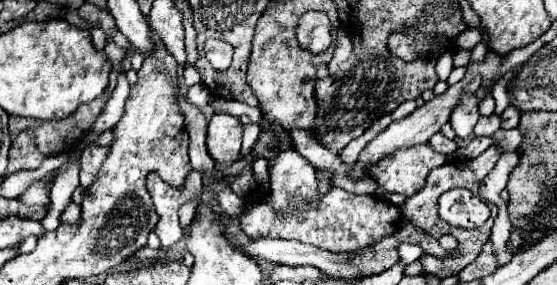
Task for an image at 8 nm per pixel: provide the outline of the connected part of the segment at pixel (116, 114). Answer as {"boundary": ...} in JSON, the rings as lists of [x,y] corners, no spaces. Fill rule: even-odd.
{"boundary":[[[125,72],[119,74],[119,80],[117,80],[117,88],[113,90],[113,96],[107,100],[101,116],[97,118],[97,122],[93,124],[93,130],[111,130],[123,116],[123,108],[125,108],[125,102],[129,98],[129,82],[125,78]]]}

